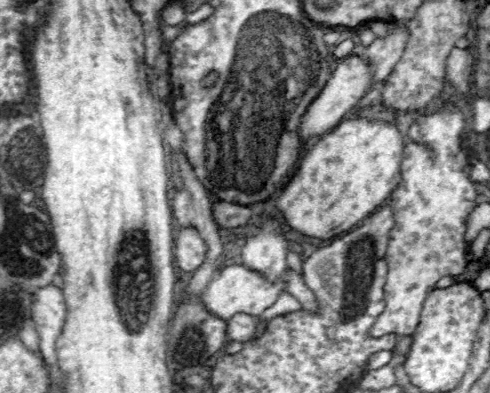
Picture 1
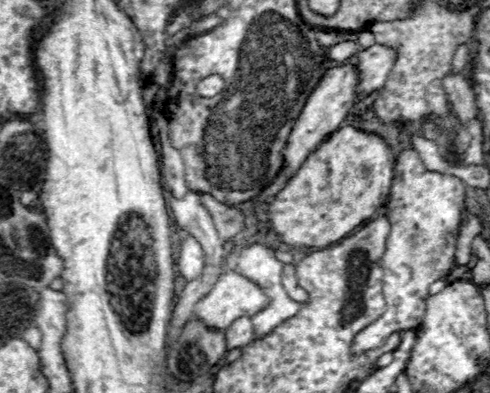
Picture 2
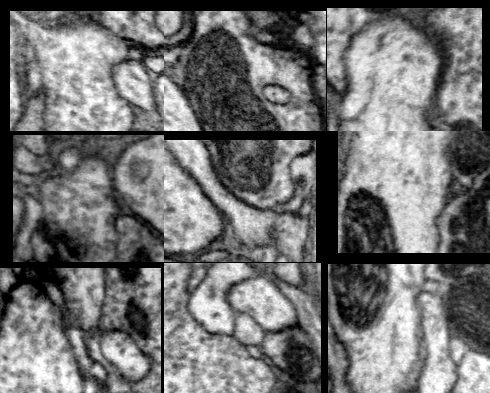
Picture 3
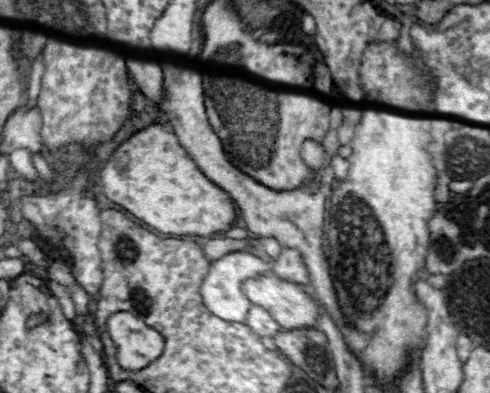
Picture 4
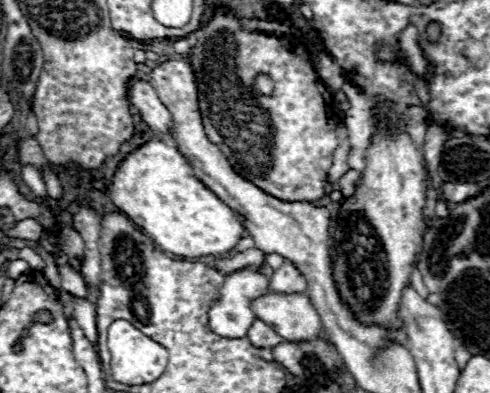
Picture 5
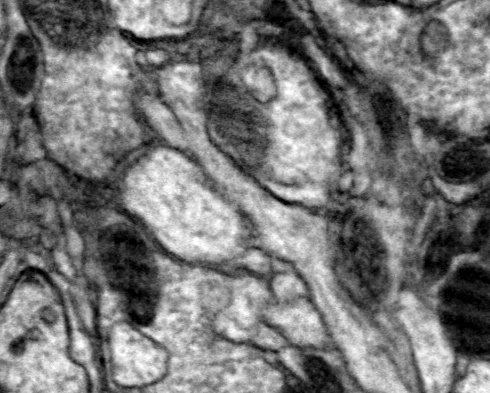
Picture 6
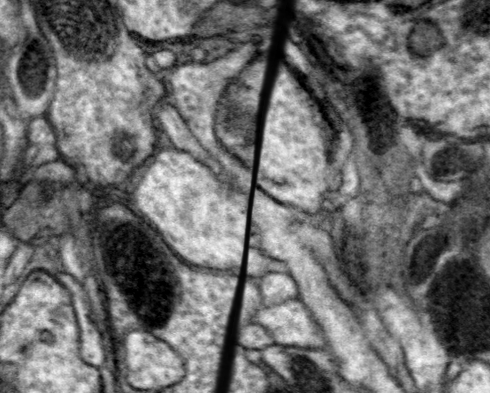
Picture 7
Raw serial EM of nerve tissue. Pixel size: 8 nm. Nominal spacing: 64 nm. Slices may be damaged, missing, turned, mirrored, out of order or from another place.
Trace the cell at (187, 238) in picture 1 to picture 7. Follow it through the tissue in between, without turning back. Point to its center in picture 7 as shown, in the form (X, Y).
(277, 288)

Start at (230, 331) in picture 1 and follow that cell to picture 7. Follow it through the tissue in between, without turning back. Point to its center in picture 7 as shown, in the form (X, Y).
(253, 337)

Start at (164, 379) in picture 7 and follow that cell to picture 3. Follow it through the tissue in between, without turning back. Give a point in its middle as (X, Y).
(117, 347)

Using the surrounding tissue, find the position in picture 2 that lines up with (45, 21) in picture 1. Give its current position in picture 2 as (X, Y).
(43, 20)

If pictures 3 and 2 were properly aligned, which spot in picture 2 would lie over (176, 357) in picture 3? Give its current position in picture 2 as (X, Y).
(307, 357)

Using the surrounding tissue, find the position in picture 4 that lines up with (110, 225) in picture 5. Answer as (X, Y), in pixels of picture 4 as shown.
(107, 217)

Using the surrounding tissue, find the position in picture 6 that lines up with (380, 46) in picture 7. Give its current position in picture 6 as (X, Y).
(395, 48)

